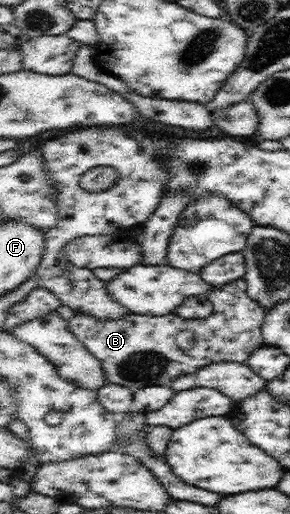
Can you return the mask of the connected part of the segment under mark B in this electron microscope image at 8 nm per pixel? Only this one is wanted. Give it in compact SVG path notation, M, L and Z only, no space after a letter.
M245 278L224 286L215 287L209 298L214 302L214 315L206 319L186 319L177 313L167 316L132 314L124 319L98 319L94 315L77 313L69 321L72 332L103 362L112 383L131 388L135 393L148 386L168 386L183 375L200 372L207 366L229 360L248 365L252 355L268 346L264 336L267 310L249 294Z

